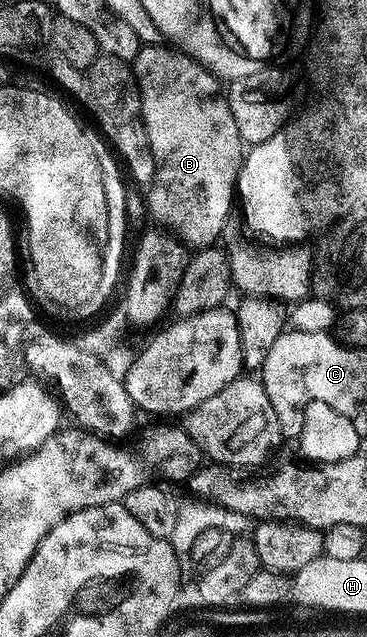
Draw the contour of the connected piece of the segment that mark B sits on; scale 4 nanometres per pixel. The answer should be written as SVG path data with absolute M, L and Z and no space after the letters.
M145 45L140 55L131 60L133 76L141 90L140 120L145 124L151 141L151 153L155 170L149 191L149 211L165 227L170 227L182 244L190 243L193 249L205 249L216 241L225 227L229 206L235 203L237 174L247 150L239 137L235 117L231 117L229 100L223 94L222 80L207 68L195 65L184 51L172 46Z

